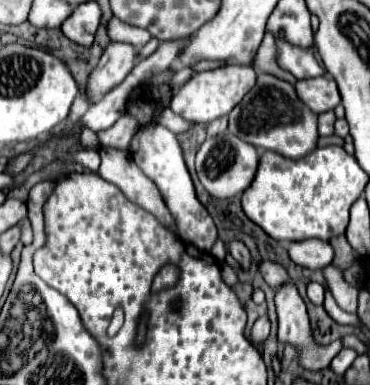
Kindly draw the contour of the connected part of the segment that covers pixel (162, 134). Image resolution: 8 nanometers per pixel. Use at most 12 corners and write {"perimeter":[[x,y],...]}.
{"perimeter":[[135,132],[129,154],[149,176],[179,237],[209,252],[218,231],[197,200],[175,134]]}

